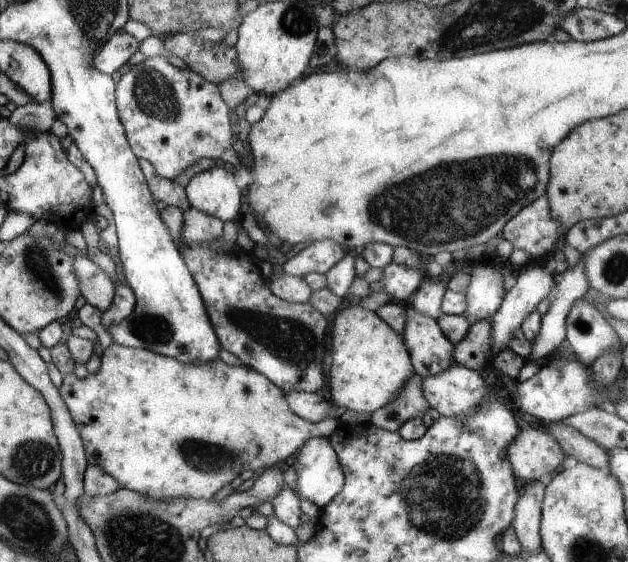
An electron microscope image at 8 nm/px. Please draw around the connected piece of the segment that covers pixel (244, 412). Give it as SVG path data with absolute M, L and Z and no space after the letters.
M112 343L104 350L100 358L101 365L97 373L88 374L79 378L72 372L64 377L64 382L59 388L60 396L78 428L78 434L84 446L87 465L102 466L124 490L132 490L138 494L146 494L158 500L172 500L173 498L192 498L210 501L212 496L224 488L224 484L231 484L234 478L240 477L244 470L250 472L262 472L268 467L279 467L284 465L284 460L290 458L296 448L300 448L300 422L307 422L296 414L289 406L285 398L285 392L275 386L265 375L258 374L256 370L250 370L246 366L228 366L226 362L218 359L216 362L202 364L186 364L178 362L177 359L154 353L150 350L141 350L121 346Z

